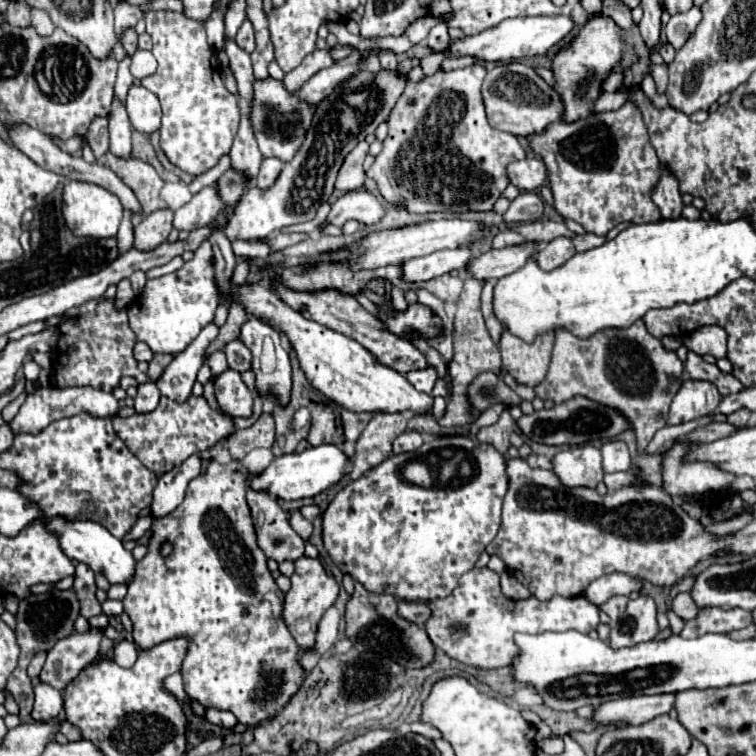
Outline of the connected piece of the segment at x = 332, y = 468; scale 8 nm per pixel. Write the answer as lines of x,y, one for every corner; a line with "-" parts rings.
318,445
318,447
308,447
302,453
290,453
290,455
280,455
276,457
262,473
252,475
248,479
248,487
254,491
266,491
276,499
284,501
296,501
296,499
306,499
314,497
334,483
338,483
348,467
348,459
336,445

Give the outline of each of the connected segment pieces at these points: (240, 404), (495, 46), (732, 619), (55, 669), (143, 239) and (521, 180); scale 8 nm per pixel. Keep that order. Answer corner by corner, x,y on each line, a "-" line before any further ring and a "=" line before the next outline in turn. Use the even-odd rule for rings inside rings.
226,369
214,381
216,401
220,409
232,417
250,417
252,415
252,393
244,385
238,371
=
552,15
552,17
514,17
506,19
500,25
486,29
478,35
466,37
462,41
454,39
452,45
446,49
452,57
462,55
474,55
482,61
510,61
510,59
522,59
522,57
536,57
544,55
550,47
558,45
572,29
576,27
572,17
566,15
=
710,607
706,611
700,611
696,619
686,621
682,629
684,639
694,639
706,633
730,633
734,629
748,627
752,623
752,613
742,609
730,609
730,611
718,611
718,607
=
104,627
88,629
82,635
68,635
60,639
46,657
46,663
40,671
40,681
48,683
56,689
64,689
82,667
86,667
92,659
98,657
100,639
104,635
=
162,209
146,215
140,225
134,227
134,249
152,251
162,245
172,231
172,211
=
528,157
522,161
514,161
508,167
510,183
516,185
522,191
534,191
536,187
542,187
548,181
548,169
542,159

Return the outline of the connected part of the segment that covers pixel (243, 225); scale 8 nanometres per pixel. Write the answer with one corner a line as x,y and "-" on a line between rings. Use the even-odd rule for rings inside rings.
358,69
352,77
340,83
334,93
330,93
322,103
318,103
302,147
292,161
284,163
284,169
276,183
270,189
248,187
244,191
226,225
226,237
230,241
254,241
264,239
274,231
282,231
284,227
312,221
318,207
332,195
336,175
346,155
360,141
364,141
366,135
374,133
380,123
388,121
392,107
404,91
404,85
406,77
402,77
398,71
386,69
380,69
378,73

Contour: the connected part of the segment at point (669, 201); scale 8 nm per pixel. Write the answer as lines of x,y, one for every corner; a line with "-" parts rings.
664,165
660,171
660,179
652,189
652,199
658,205
664,219
676,219
682,213
684,203
682,203
680,191
678,191
678,179

